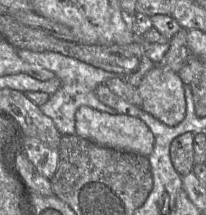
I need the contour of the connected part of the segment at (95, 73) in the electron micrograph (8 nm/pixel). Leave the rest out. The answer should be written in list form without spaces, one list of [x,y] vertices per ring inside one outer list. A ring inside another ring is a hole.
[[[17,49],[18,56],[25,62],[39,66],[43,69],[52,71],[55,76],[60,80],[60,88],[52,95],[49,100],[39,106],[41,111],[52,119],[56,128],[63,135],[75,135],[75,114],[79,107],[89,106],[96,110],[106,112],[109,114],[117,114],[118,112],[105,104],[103,104],[96,96],[95,90],[97,86],[106,84],[106,82],[114,77],[124,77],[125,81],[137,87],[146,73],[151,70],[155,64],[147,56],[143,55],[140,59],[140,65],[136,72],[127,75],[120,76],[112,72],[105,71],[97,68],[78,59],[65,56],[58,52],[45,51],[45,52],[33,52],[26,49]]]

